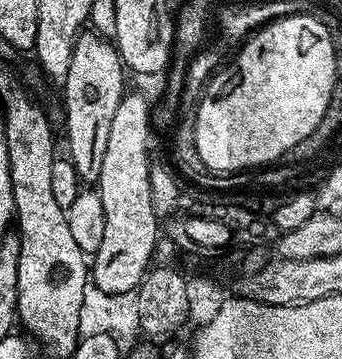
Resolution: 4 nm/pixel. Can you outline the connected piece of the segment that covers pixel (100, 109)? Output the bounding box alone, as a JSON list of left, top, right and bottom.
[60,30,128,182]

